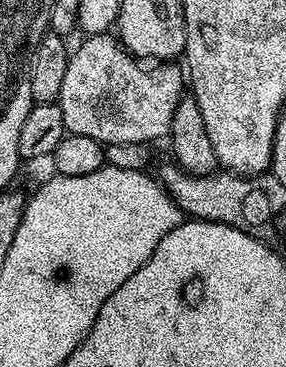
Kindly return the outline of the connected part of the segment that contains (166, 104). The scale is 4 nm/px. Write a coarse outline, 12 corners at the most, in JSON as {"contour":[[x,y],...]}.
{"contour":[[110,35],[69,54],[67,134],[104,147],[170,132],[183,70]]}

